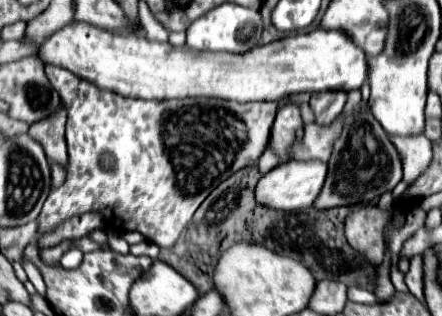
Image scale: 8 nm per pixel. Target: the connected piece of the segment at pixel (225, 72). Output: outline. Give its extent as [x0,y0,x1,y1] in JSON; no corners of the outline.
[37,23,367,101]

